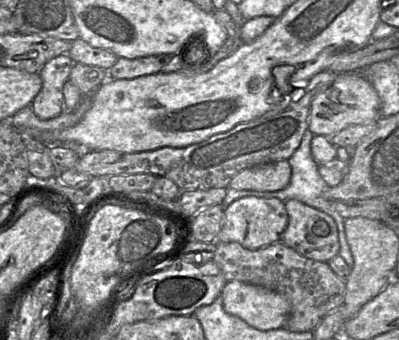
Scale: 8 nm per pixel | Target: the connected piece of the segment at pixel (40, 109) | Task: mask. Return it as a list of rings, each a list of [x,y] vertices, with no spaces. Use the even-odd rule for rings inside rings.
[[[68,53],[62,54],[49,60],[39,72],[42,87],[30,105],[39,119],[52,119],[65,112],[63,86],[73,65]]]

